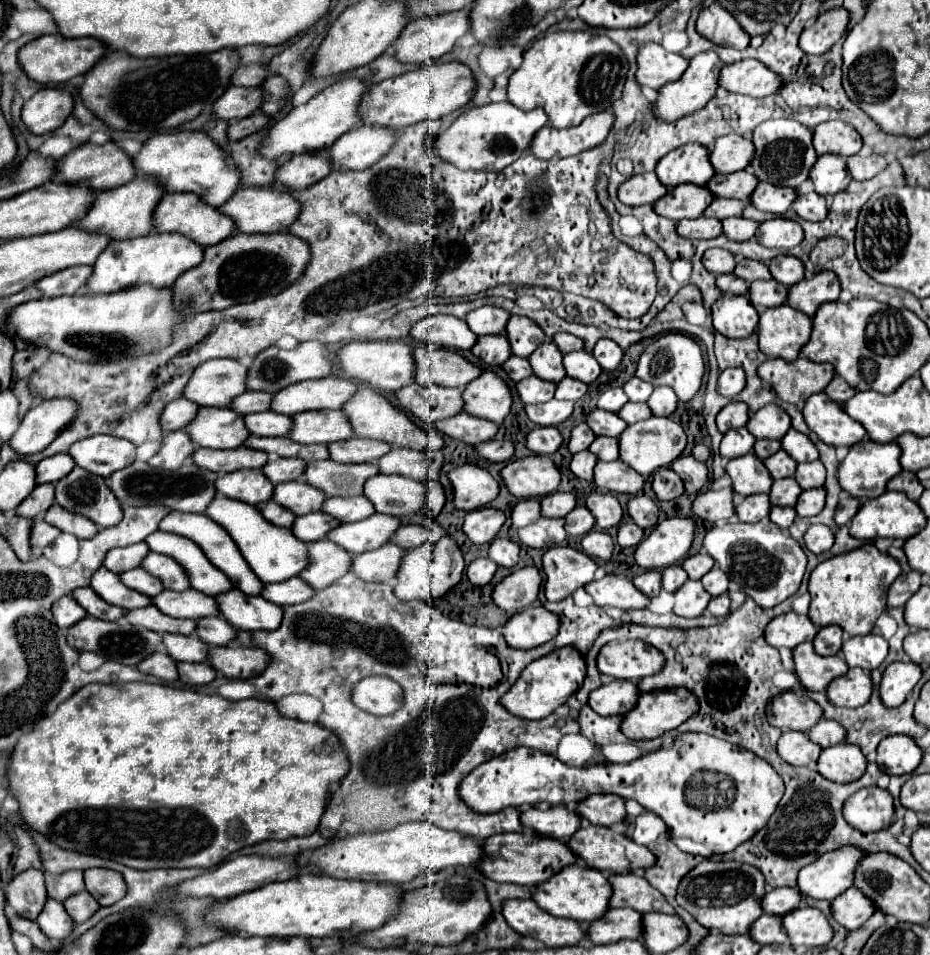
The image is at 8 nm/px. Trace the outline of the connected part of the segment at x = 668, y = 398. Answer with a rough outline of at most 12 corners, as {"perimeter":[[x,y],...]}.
{"perimeter":[[667,386],[655,388],[647,406],[653,416],[669,416],[677,396]]}

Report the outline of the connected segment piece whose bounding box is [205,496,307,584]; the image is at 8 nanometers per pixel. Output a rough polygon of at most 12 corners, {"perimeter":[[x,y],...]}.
{"perimeter":[[215,496],[227,530],[263,584],[307,566],[307,544],[255,506]]}

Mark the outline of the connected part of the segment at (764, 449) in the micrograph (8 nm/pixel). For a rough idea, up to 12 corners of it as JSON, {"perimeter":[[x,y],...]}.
{"perimeter":[[757,440],[757,458],[765,460],[781,448],[779,440]]}

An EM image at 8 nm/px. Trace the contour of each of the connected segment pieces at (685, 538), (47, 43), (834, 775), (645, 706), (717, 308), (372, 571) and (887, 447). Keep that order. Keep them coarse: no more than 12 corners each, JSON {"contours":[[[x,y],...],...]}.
{"contours":[[[667,518],[639,542],[635,562],[659,570],[685,558],[695,524]],[[49,34],[17,58],[47,86],[89,72],[107,48],[95,38]],[[859,746],[825,748],[817,772],[837,784],[857,780],[867,762]],[[685,688],[651,690],[623,716],[629,740],[659,738],[699,710]],[[723,294],[711,306],[713,328],[747,338],[759,312],[747,296]],[[387,542],[353,556],[351,570],[365,582],[397,574],[403,548]],[[861,440],[839,464],[839,486],[877,498],[901,472],[899,444]]]}

